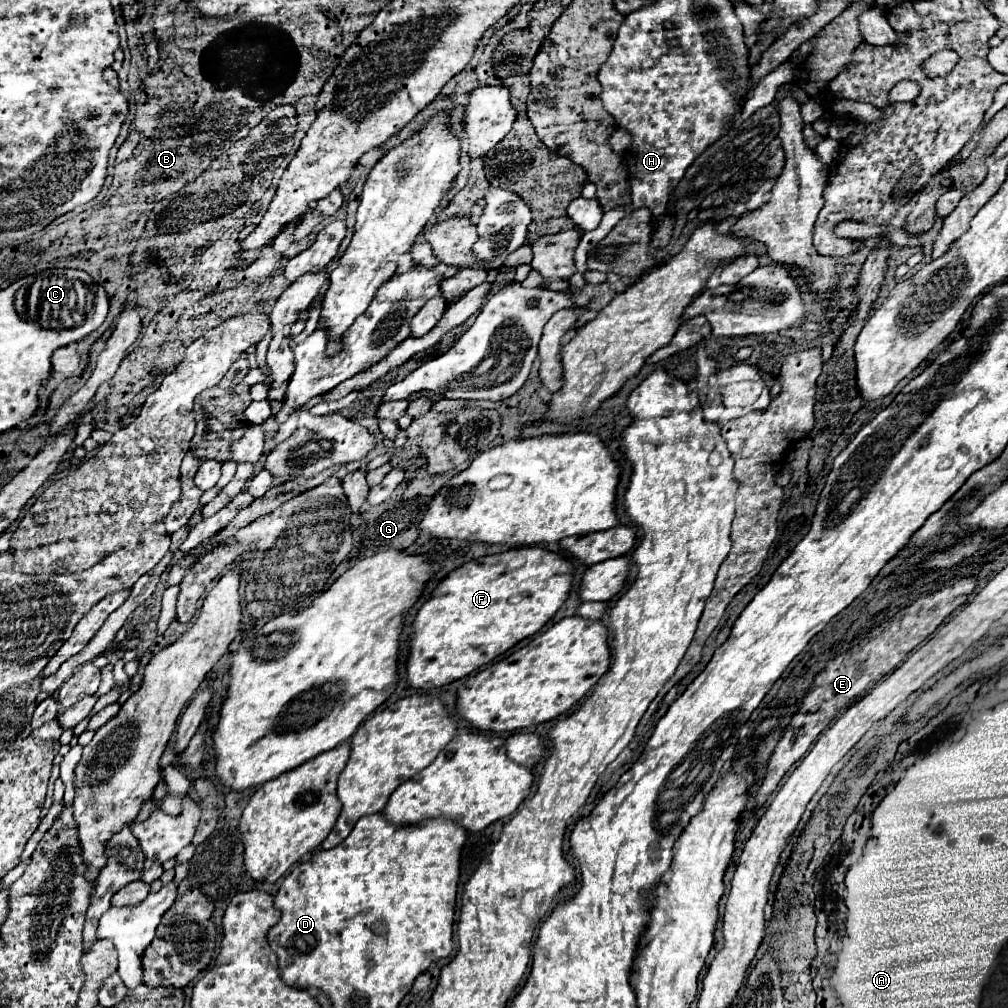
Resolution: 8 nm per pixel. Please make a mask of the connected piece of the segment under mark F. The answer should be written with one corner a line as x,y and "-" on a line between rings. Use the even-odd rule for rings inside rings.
511,548
501,554
475,558
449,572
439,584
435,584
431,598
421,604
411,624
409,654
405,664
407,684
419,690
445,686
491,662
493,658
515,646
519,640
535,634
565,602
571,588
571,576
573,566
563,556
543,548
-
521,554
523,564
513,566
513,560

